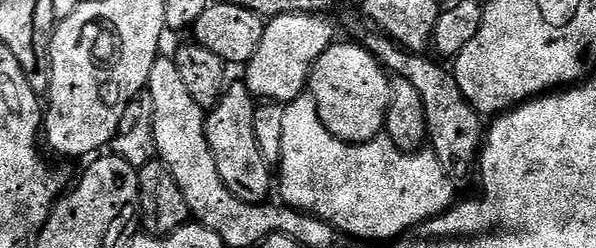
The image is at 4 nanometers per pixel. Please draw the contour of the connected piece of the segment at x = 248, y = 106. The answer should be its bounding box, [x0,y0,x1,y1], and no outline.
[204,82,274,203]

